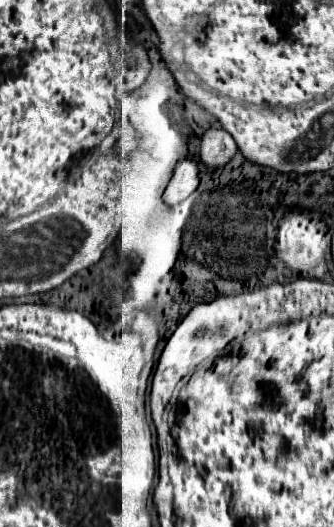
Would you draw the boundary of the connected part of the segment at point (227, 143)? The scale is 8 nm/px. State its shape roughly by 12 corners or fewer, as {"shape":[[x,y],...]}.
{"shape":[[207,129],[201,161],[209,169],[227,165],[237,145],[223,129]]}

